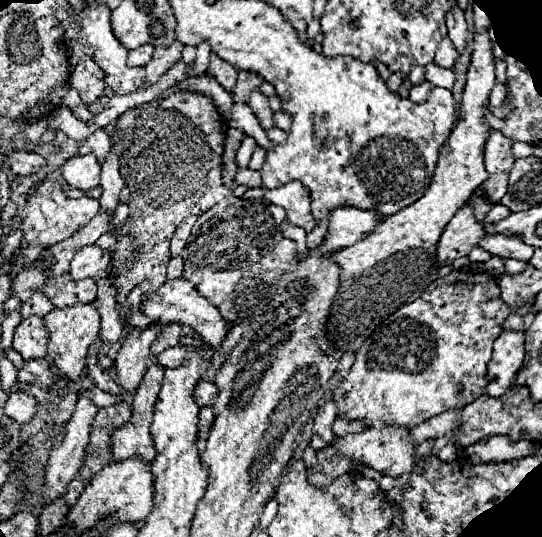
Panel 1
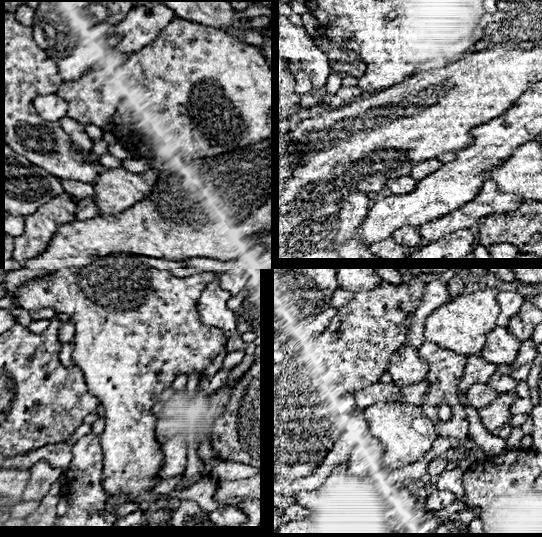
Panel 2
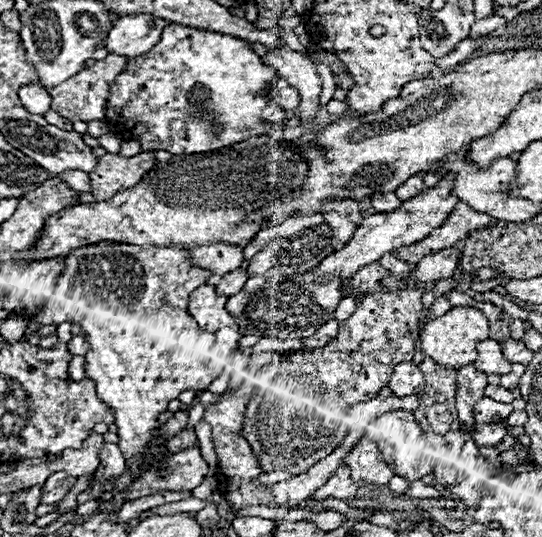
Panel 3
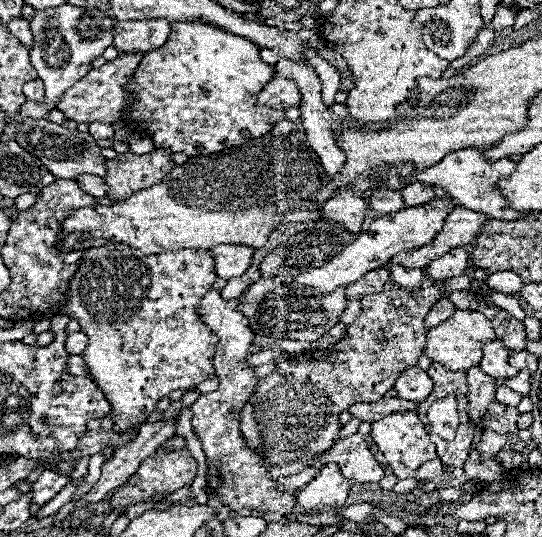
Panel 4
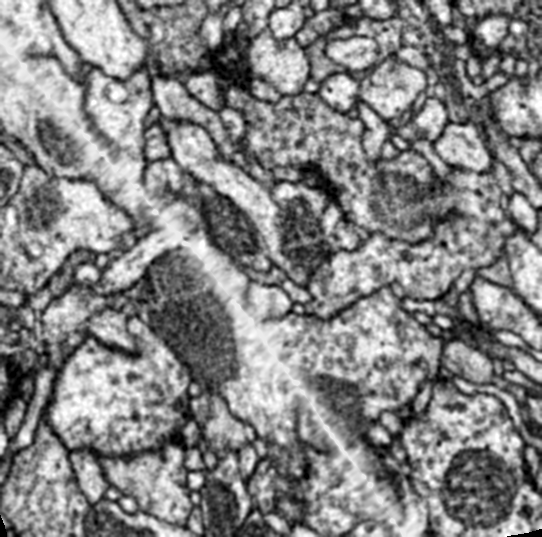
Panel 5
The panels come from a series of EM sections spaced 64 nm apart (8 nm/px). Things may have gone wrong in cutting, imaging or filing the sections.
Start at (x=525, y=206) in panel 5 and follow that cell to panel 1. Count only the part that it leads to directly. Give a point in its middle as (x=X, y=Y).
(x=139, y=56)

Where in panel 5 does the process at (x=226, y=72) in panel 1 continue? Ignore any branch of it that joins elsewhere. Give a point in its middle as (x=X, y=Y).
(x=498, y=307)

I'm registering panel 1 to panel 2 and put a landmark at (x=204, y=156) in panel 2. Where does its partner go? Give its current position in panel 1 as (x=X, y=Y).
(x=396, y=314)

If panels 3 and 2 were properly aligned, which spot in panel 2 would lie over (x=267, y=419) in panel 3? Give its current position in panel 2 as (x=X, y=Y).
(x=250, y=409)

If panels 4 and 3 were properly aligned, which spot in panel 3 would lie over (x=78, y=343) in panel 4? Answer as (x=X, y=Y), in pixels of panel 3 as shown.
(x=85, y=345)

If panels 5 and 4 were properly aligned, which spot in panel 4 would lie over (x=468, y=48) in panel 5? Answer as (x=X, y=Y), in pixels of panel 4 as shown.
(x=416, y=525)

